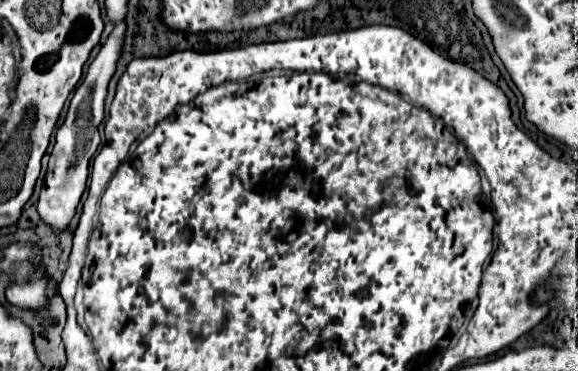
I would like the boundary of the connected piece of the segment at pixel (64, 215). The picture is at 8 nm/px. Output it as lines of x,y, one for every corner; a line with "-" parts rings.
125,21
115,23
111,35
107,41
101,45
97,57
91,61
85,79
79,83
79,87
73,93
73,99
67,109
65,121
59,125
55,133
55,145
51,151
49,167
45,173
45,183
37,201
37,213
41,223
45,223
53,233
63,233
77,209
77,203
85,191
85,181
87,181
87,169
89,161
97,151
97,145
101,141
99,137
99,123
103,121
103,101
107,95
107,85
115,73
117,59
121,55
121,47
125,41

